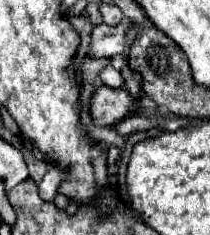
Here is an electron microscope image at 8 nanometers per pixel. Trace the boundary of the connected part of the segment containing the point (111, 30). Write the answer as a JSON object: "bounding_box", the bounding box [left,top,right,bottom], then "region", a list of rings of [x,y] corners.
{"bounding_box":[87,20,129,58],"region":[[[129,20],[122,21],[119,26],[95,26],[91,32],[87,58],[113,58],[125,50],[125,28],[129,28]]]}

